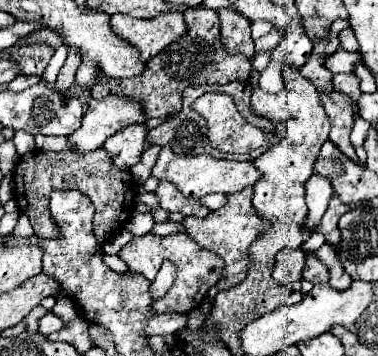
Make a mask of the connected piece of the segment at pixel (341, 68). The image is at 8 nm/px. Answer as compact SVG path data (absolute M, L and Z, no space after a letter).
M337 49L337 53L325 59L325 65L331 73L351 73L357 61L361 61L361 53L347 53L345 49Z

